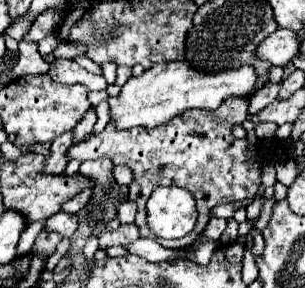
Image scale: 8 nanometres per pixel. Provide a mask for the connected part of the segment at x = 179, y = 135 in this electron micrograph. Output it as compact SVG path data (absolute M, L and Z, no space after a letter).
M230 96L222 102L222 106L218 106L216 110L186 110L184 114L178 114L174 118L170 118L170 122L158 126L158 128L130 128L130 130L110 130L110 126L106 126L106 130L102 134L94 134L92 138L78 142L74 146L68 148L66 158L68 160L98 160L102 156L110 158L112 164L122 164L128 166L134 174L132 184L128 186L128 198L132 202L138 202L138 214L134 224L140 228L140 236L146 238L146 198L150 196L150 190L154 190L154 186L180 186L186 188L194 200L196 200L196 210L198 210L198 222L194 229L183 237L181 240L172 240L172 242L162 242L162 246L168 248L182 248L193 243L204 230L204 226L210 220L210 210L216 204L226 204L226 202L236 202L236 200L246 200L258 194L258 186L260 186L260 166L258 164L246 164L246 140L236 140L232 136L232 128L234 126L242 126L244 120L248 118L248 98L238 98L238 96Z

